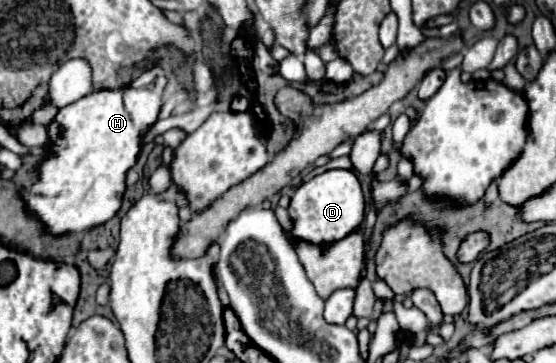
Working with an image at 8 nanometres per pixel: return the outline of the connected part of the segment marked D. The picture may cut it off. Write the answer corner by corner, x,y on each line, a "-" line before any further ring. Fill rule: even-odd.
328,169
302,183
290,201
288,213
294,221
292,237
308,243
330,243
346,237
360,227
364,219
364,195
360,181
350,169

